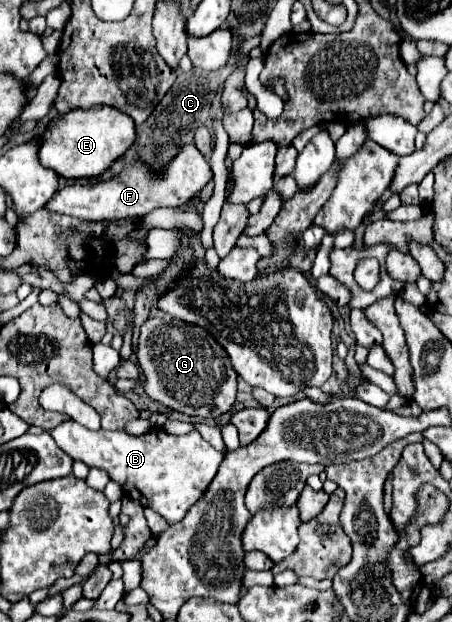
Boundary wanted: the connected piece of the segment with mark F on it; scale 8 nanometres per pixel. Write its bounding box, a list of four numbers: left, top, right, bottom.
[47,144,213,220]

